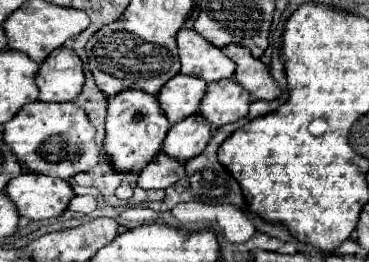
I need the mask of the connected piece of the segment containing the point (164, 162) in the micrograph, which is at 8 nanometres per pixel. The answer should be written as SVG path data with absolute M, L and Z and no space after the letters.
M160 152L156 158L138 174L138 186L144 190L154 190L154 188L168 188L176 184L184 176L184 166L170 158L168 154Z

